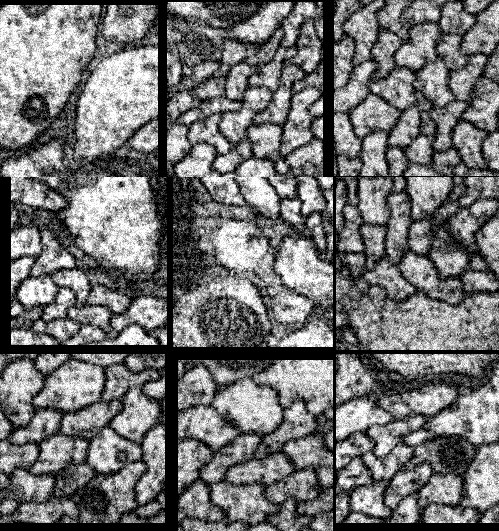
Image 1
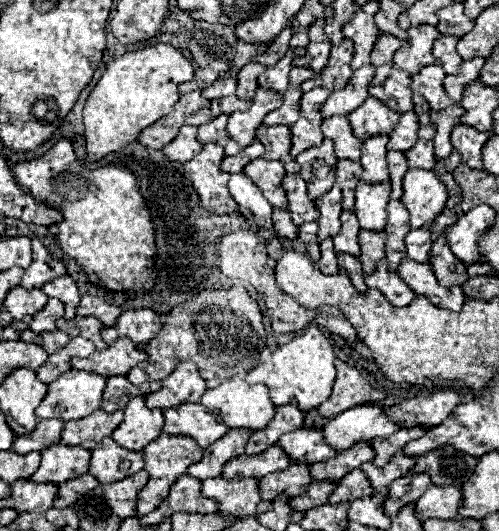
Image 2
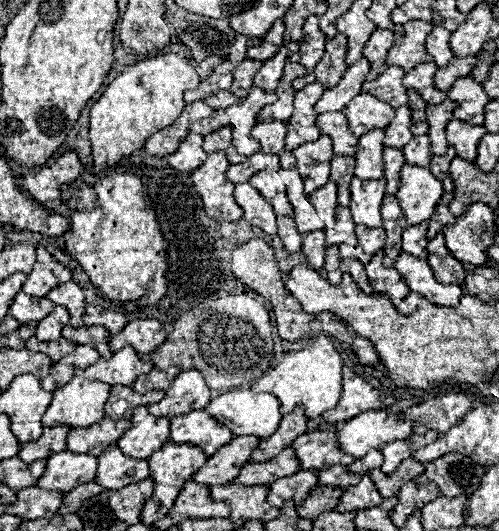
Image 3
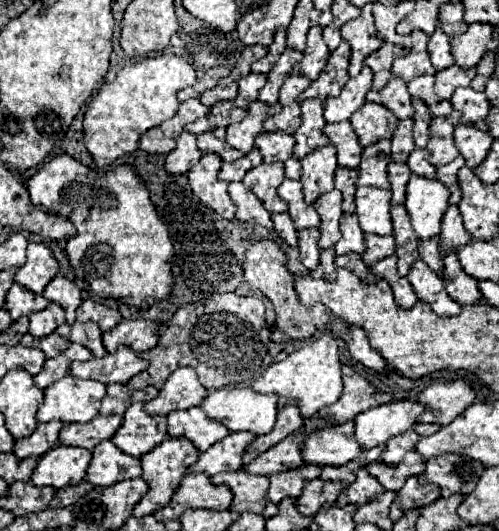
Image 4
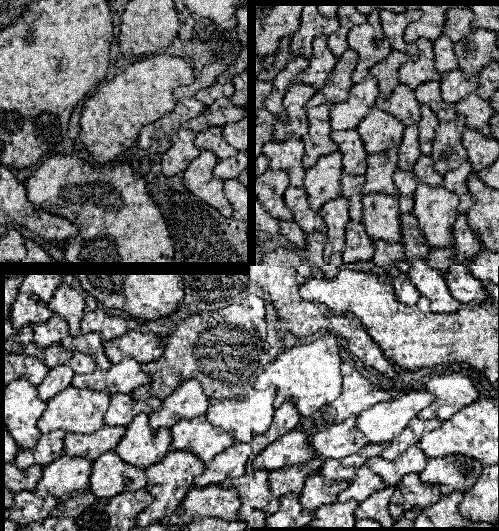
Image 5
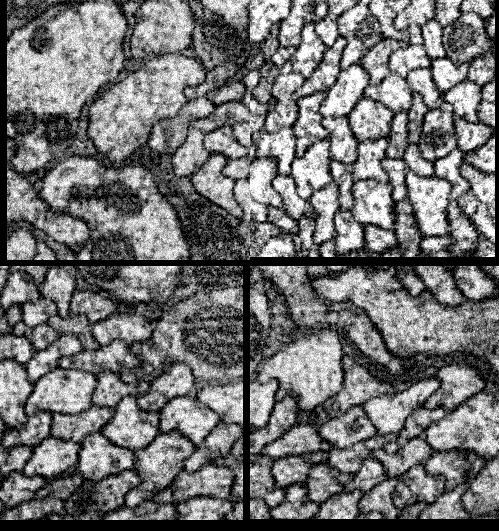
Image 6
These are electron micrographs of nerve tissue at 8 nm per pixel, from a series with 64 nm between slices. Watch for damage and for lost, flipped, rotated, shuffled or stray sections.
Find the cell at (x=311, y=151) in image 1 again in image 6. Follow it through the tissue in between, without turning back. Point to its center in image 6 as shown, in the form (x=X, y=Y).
(x=310, y=174)

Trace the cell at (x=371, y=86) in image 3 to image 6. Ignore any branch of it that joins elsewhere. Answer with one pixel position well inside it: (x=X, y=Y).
(x=393, y=92)

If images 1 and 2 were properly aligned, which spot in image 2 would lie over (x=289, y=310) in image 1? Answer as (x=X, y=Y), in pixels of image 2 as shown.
(x=283, y=318)

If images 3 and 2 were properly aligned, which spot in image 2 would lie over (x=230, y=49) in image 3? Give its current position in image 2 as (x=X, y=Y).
(x=235, y=55)

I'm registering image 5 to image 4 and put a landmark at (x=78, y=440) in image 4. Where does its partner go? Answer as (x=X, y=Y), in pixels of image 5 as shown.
(x=82, y=449)

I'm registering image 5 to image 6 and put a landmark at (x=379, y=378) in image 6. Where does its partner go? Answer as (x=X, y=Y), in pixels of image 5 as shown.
(x=377, y=387)

